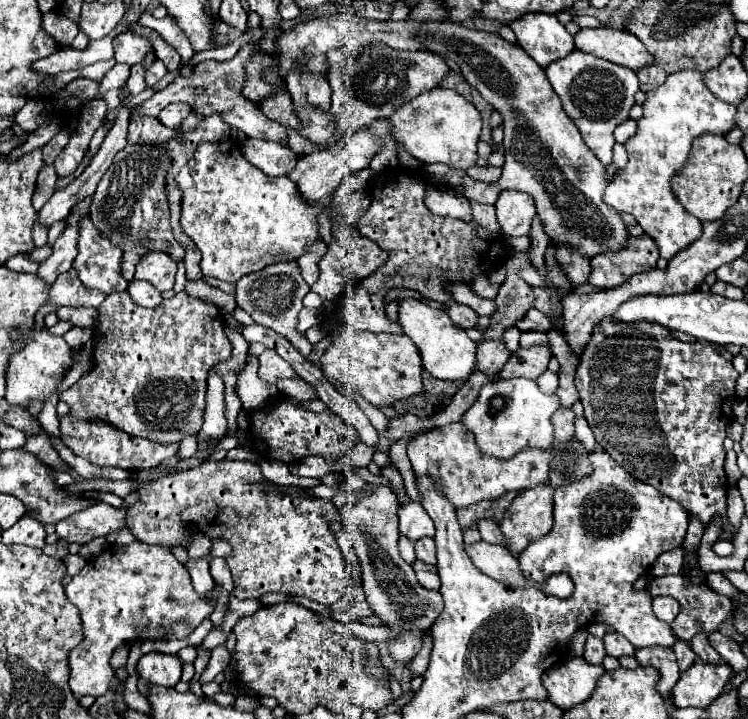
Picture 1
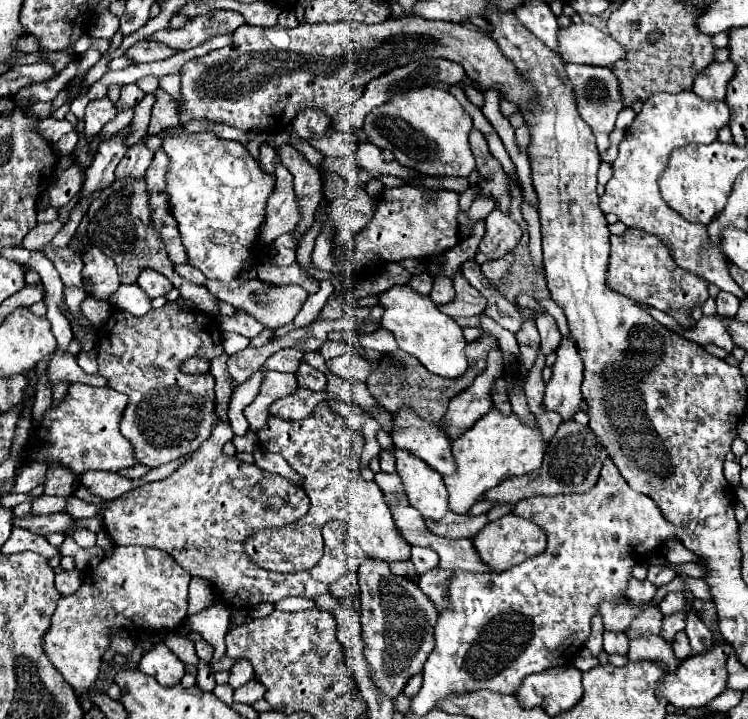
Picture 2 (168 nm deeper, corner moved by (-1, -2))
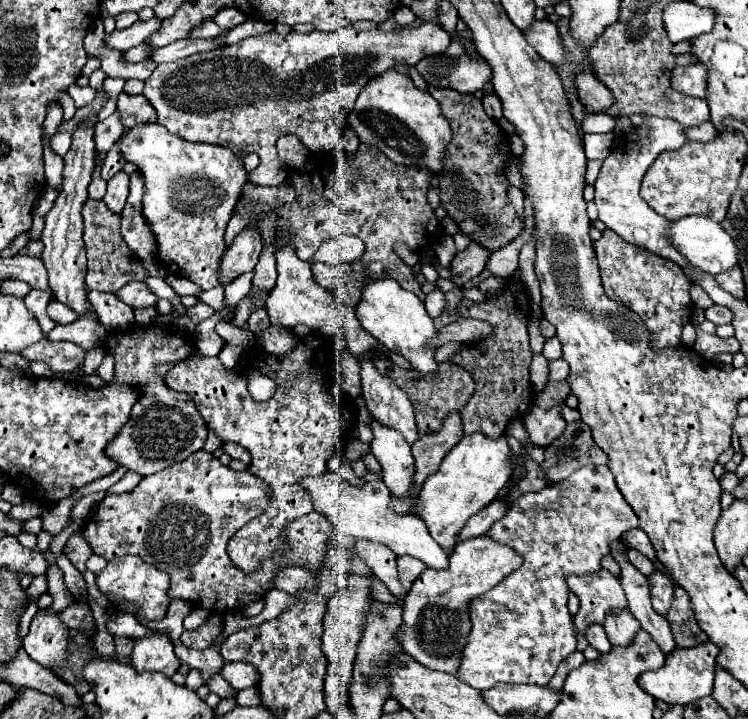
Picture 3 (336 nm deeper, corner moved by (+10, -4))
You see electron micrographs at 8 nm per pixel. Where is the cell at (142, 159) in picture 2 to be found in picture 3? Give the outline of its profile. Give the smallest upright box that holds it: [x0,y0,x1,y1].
[104,172,128,214]

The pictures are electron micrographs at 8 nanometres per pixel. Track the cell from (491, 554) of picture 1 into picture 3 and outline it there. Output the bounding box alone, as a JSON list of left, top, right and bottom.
[300,474,448,568]

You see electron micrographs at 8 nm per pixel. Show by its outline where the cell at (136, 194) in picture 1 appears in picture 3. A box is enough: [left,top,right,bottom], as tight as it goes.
[82,200,148,292]

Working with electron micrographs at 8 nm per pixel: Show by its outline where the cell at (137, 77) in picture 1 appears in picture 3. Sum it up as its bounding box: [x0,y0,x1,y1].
[88,160,106,200]

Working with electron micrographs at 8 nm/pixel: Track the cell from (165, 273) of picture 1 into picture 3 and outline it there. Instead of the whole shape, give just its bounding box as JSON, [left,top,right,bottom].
[116,282,158,308]

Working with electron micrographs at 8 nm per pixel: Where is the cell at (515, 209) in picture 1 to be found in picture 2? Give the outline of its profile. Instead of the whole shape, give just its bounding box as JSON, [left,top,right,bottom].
[475,208,523,264]

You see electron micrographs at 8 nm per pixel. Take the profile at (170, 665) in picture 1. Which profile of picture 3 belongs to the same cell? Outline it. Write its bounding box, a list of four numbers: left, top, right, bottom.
[132,632,180,676]

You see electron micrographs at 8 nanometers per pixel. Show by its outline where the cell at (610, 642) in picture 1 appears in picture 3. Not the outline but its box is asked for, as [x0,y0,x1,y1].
[586,624,612,654]

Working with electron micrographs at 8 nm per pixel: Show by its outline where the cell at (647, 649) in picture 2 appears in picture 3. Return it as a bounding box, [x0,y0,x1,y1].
[602,608,640,646]

